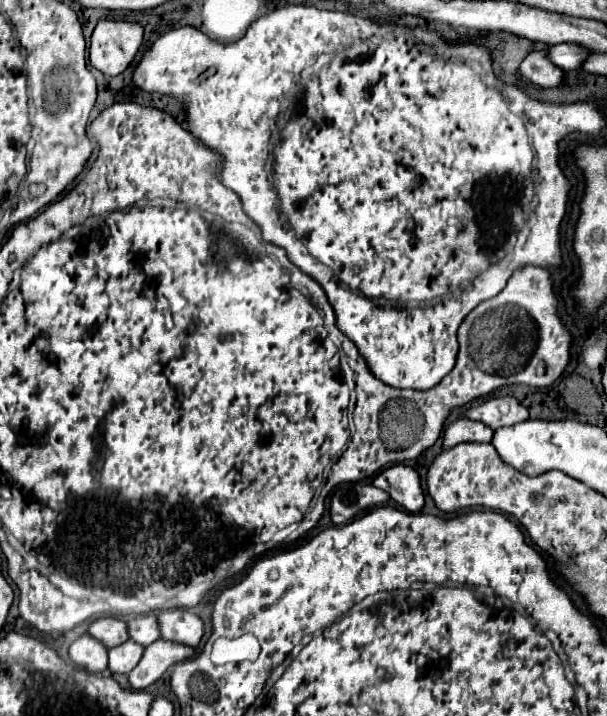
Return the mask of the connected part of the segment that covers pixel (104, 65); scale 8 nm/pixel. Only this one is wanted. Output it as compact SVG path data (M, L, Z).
M101 20L91 36L89 62L107 76L121 74L143 44L143 26L125 20Z

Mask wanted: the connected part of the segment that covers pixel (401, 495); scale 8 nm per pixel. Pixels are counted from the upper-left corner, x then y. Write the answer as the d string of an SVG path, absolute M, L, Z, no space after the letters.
M403 464L389 466L387 470L375 476L373 486L385 490L407 512L415 514L425 504L421 476L411 466L403 466Z

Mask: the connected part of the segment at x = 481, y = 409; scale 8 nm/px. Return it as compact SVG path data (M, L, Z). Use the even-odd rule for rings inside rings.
M513 396L491 398L483 404L471 406L465 414L467 414L467 418L479 420L479 422L487 424L493 430L517 424L517 422L525 422L529 418L527 408L521 406Z

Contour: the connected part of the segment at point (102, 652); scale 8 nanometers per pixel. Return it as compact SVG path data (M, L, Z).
M83 634L81 638L77 638L71 648L69 648L69 656L71 660L89 670L89 672L103 672L107 670L107 646L103 646L103 642L95 640L89 634Z

